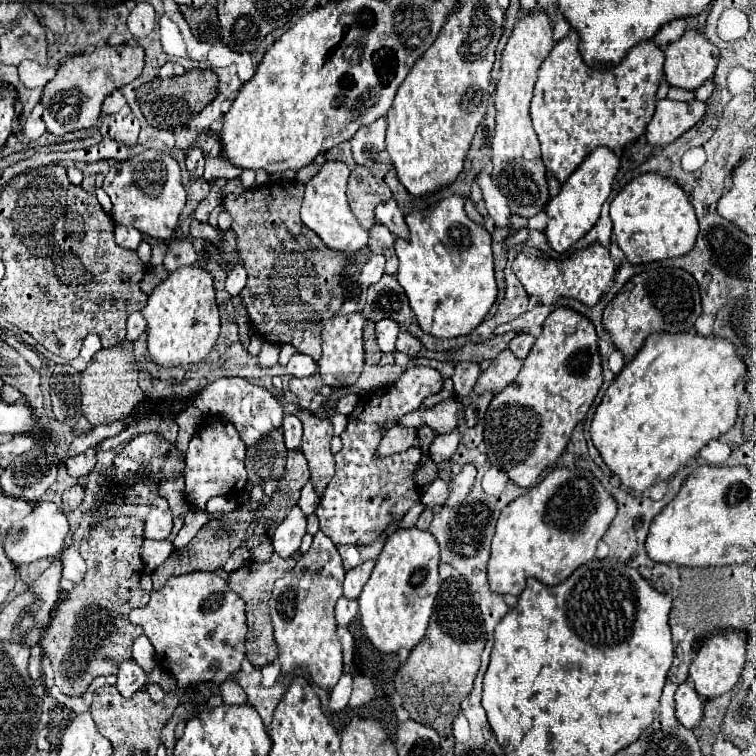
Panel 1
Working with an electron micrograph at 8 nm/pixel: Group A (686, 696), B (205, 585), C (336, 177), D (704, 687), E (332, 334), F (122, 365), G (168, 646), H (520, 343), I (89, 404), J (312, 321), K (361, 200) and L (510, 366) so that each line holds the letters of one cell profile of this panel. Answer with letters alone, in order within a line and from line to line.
A
B G
C
D
E
F I
H
J
K
L

